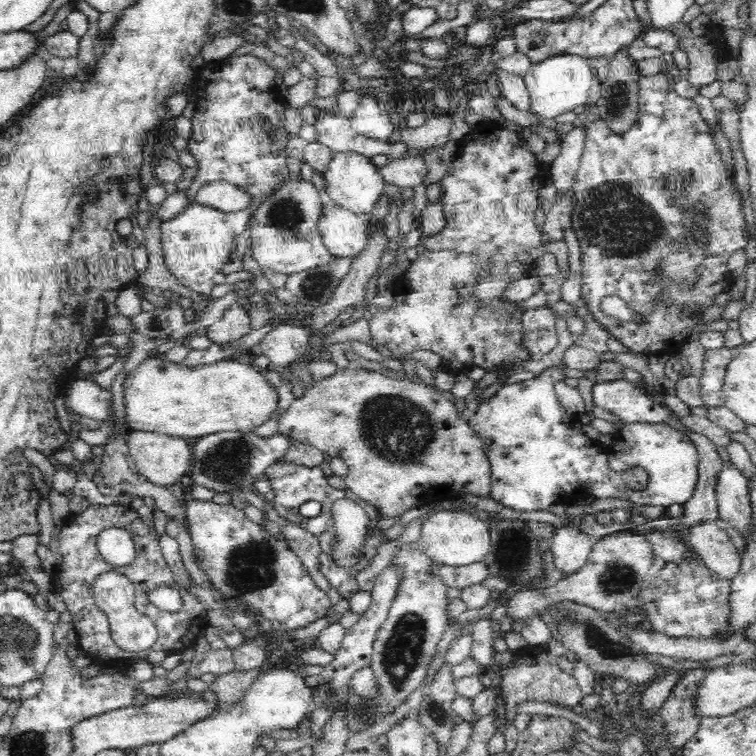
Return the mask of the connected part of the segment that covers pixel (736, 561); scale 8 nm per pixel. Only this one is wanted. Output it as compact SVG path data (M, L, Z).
M714 521L692 527L689 538L689 547L714 579L731 582L740 572L742 556Z

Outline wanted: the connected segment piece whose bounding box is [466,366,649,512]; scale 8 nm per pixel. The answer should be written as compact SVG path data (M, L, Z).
M559 366L548 367L534 379L524 380L514 384L502 385L492 398L480 402L480 406L467 414L466 420L472 433L482 441L482 453L488 459L490 473L490 490L488 497L496 504L520 510L520 512L550 511L552 504L575 503L581 498L610 498L623 496L624 488L644 490L648 486L649 476L644 469L636 467L624 474L618 474L610 468L608 460L609 448L604 448L599 441L584 434L579 413L568 413L560 405L554 390L554 380L565 378Z

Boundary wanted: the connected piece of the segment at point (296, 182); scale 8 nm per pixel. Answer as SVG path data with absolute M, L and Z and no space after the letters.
M286 174L276 186L266 192L258 206L250 214L246 228L250 232L250 254L260 266L270 268L276 274L288 277L304 270L326 266L334 259L323 241L319 222L327 204L323 191L318 190L312 181L304 180L301 175Z

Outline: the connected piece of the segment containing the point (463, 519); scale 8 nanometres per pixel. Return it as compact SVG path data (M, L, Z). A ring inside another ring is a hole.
M443 510L428 514L417 542L422 553L436 565L468 566L483 560L491 548L490 529L486 521L472 515Z

